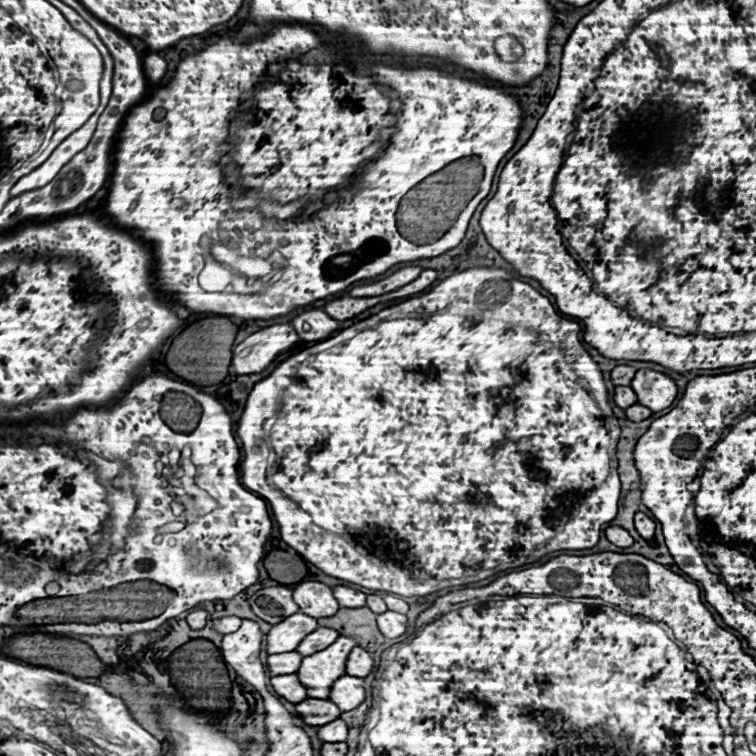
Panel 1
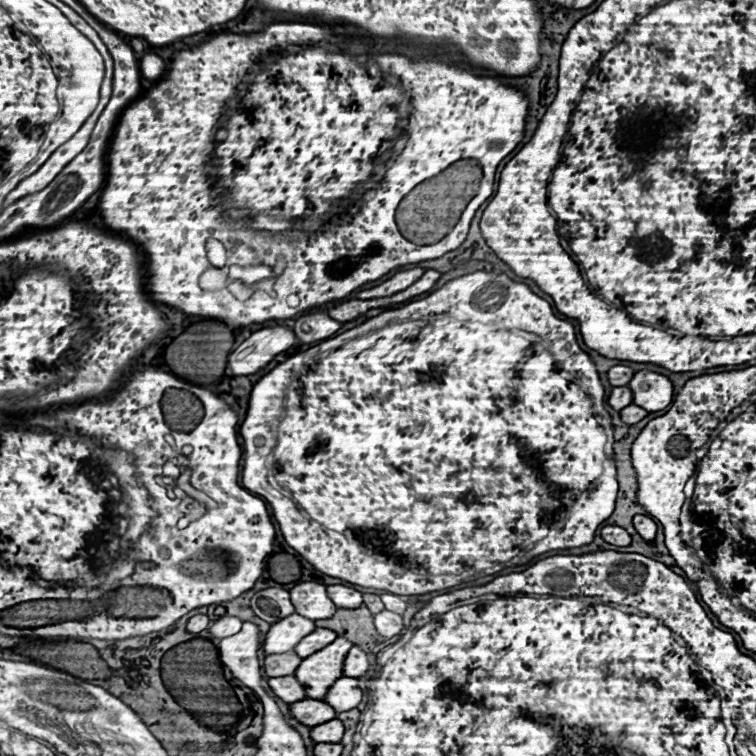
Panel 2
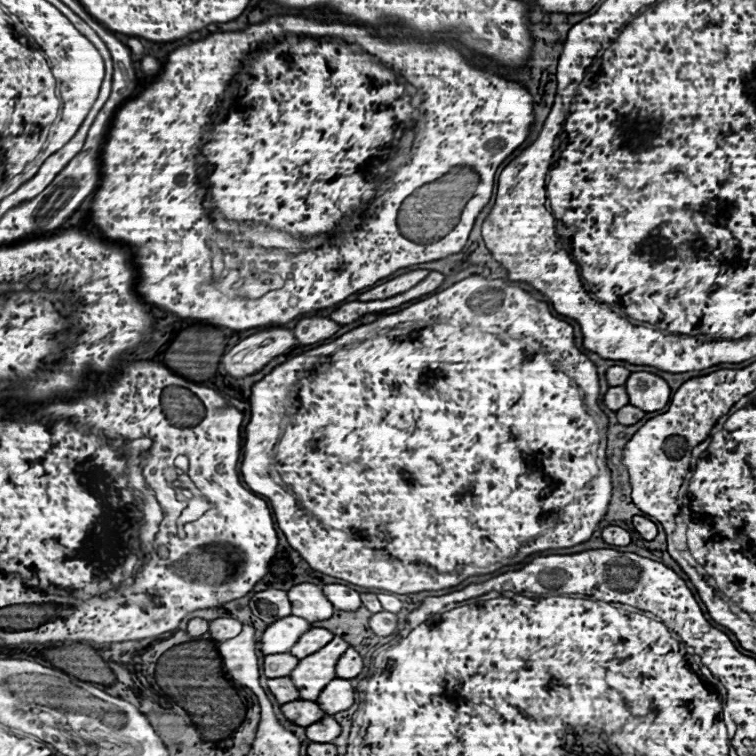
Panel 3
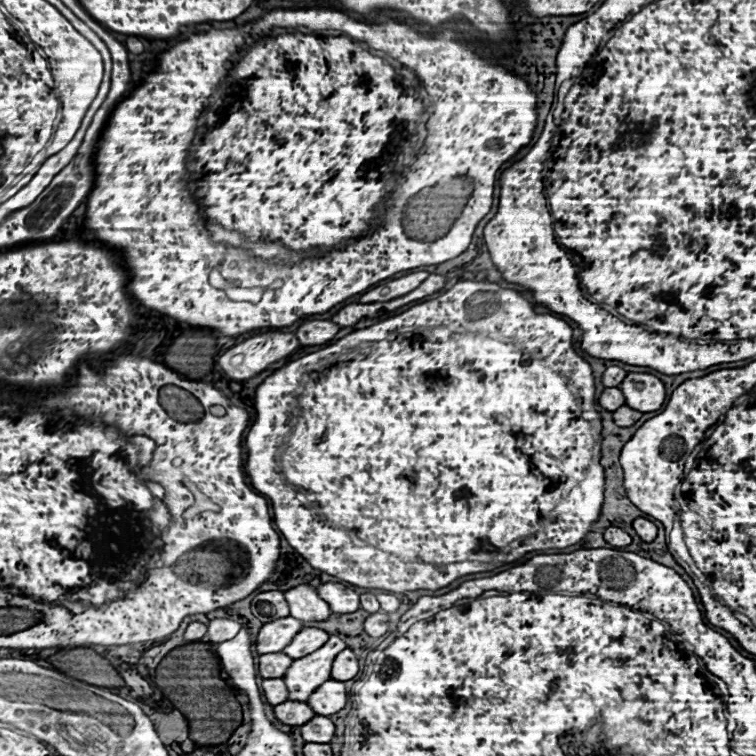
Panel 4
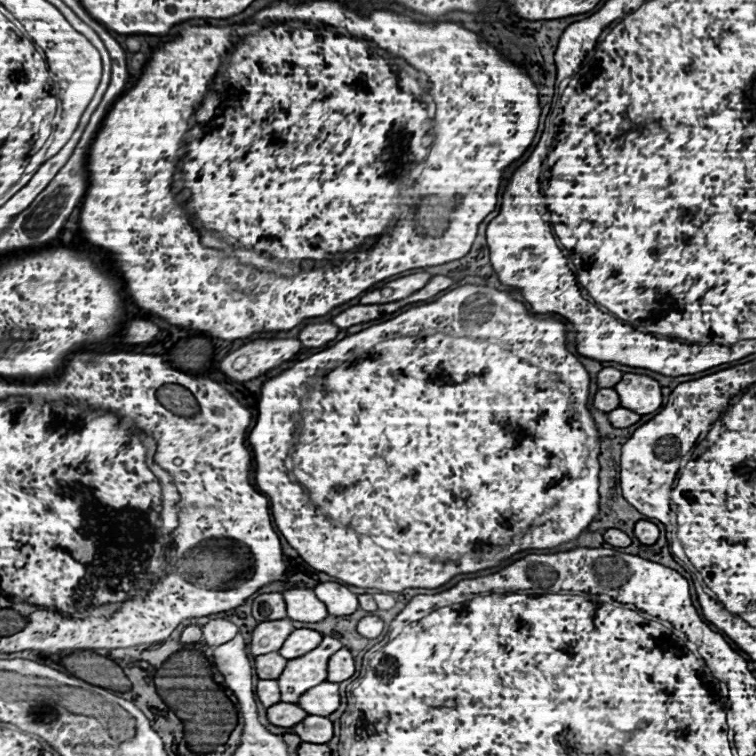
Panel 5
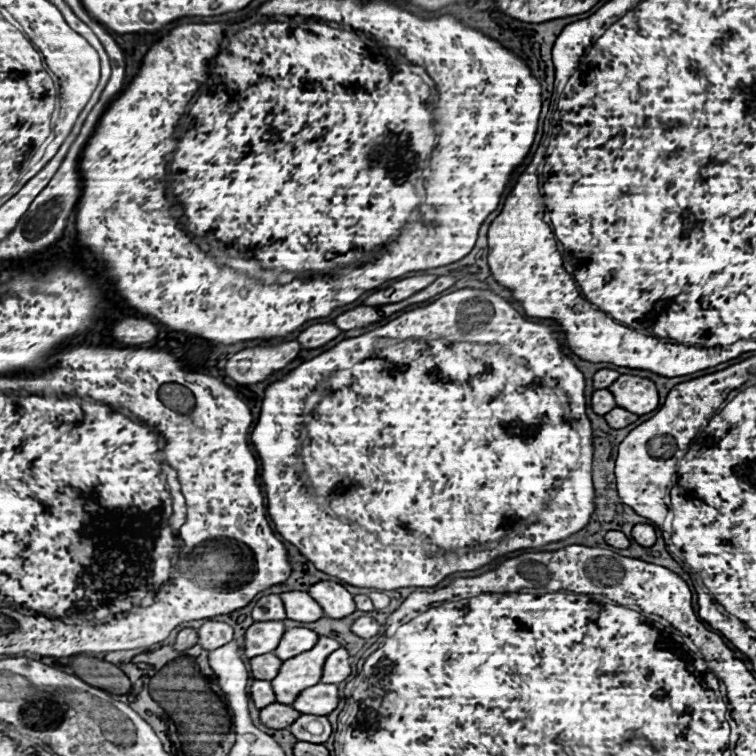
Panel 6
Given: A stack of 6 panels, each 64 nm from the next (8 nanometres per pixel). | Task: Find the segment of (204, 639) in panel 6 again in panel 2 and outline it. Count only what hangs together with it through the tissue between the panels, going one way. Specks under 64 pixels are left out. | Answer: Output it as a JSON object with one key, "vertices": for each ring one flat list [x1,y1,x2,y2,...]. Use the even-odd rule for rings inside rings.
{"vertices":[[222,616,210,626,210,632,216,638,224,638,224,636,232,636,234,632,240,632,240,628,242,628,242,620,240,618,236,618,236,616]]}

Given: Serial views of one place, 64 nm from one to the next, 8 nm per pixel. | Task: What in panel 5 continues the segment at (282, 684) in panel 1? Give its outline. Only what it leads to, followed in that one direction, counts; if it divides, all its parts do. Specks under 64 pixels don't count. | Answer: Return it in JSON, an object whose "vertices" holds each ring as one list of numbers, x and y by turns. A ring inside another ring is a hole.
{"vertices":[[260,680,256,686,256,694,260,704,264,704,266,708,270,704,276,704,280,700,280,688,278,688,278,680]]}

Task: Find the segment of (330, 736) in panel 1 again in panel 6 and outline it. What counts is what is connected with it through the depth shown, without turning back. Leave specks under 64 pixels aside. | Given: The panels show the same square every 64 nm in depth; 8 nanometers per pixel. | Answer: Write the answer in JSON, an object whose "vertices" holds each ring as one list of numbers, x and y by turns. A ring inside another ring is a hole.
{"vertices":[[302,714,288,728,298,740,318,742,318,744,324,744,332,734,332,726,330,726,328,718,326,716,312,716,312,714]]}

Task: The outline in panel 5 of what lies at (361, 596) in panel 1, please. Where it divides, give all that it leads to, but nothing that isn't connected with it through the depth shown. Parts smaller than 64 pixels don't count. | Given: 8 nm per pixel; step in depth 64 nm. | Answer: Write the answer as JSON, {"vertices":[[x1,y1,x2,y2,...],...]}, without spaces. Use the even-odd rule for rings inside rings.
{"vertices":[[322,582,314,588,314,594,326,604,328,614,332,616,348,616,358,610,358,596,342,584]]}

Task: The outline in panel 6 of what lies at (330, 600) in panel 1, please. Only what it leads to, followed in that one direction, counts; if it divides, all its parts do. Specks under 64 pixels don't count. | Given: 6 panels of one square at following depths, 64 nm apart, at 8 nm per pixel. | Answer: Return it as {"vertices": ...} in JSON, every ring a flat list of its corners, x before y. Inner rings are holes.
{"vertices":[[292,590,292,592,284,592,280,596,282,596,282,602,286,606,286,614,288,614,290,620,316,622,324,616,320,604,314,598,310,598,308,592]]}

